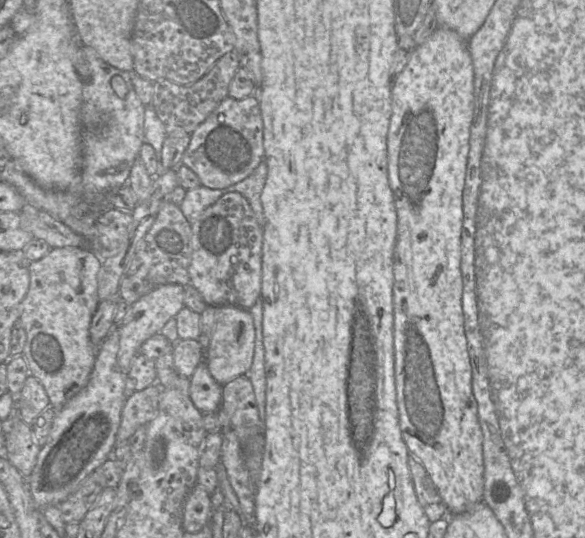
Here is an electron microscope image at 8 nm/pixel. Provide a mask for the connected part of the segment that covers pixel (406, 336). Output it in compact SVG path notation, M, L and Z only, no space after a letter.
M439 26L422 44L417 45L402 71L394 75L390 89L390 109L386 132L386 162L388 182L394 199L396 237L392 269L392 315L394 332L394 384L397 421L401 438L411 457L419 461L447 507L449 515L459 515L483 503L484 460L482 431L477 403L472 392L472 376L462 314L463 189L469 151L469 131L474 111L474 70L467 40L455 31Z

